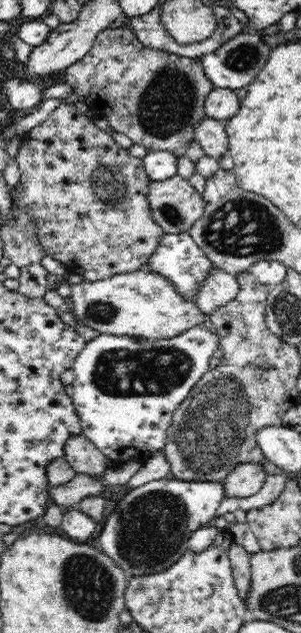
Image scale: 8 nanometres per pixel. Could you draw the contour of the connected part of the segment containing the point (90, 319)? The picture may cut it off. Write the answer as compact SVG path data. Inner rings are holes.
M146 269L118 274L106 279L84 280L81 283L72 284L68 298L71 299L73 315L84 326L98 331L100 334L128 335L144 339L168 339L188 328L203 325L206 319L206 315L198 309L196 302L183 299L181 295L175 293L175 289L167 279Z

